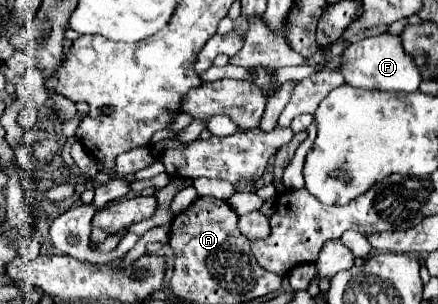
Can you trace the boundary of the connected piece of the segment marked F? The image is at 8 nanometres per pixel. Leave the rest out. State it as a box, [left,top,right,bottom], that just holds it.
[321,33,421,93]

